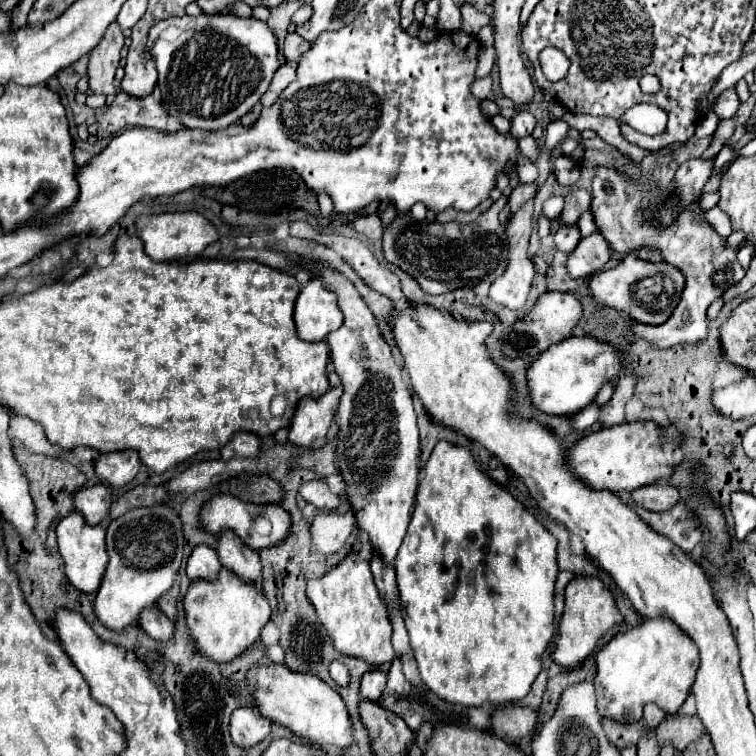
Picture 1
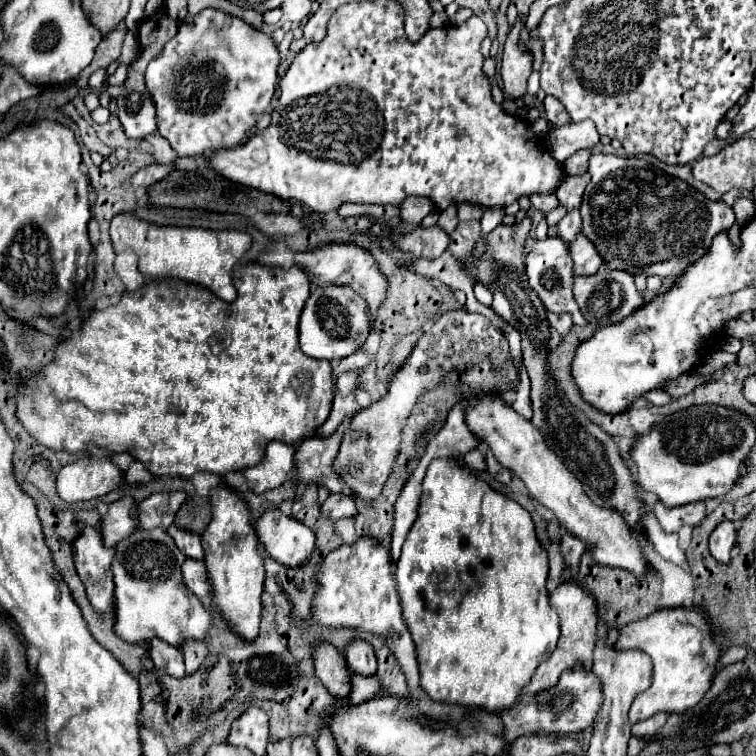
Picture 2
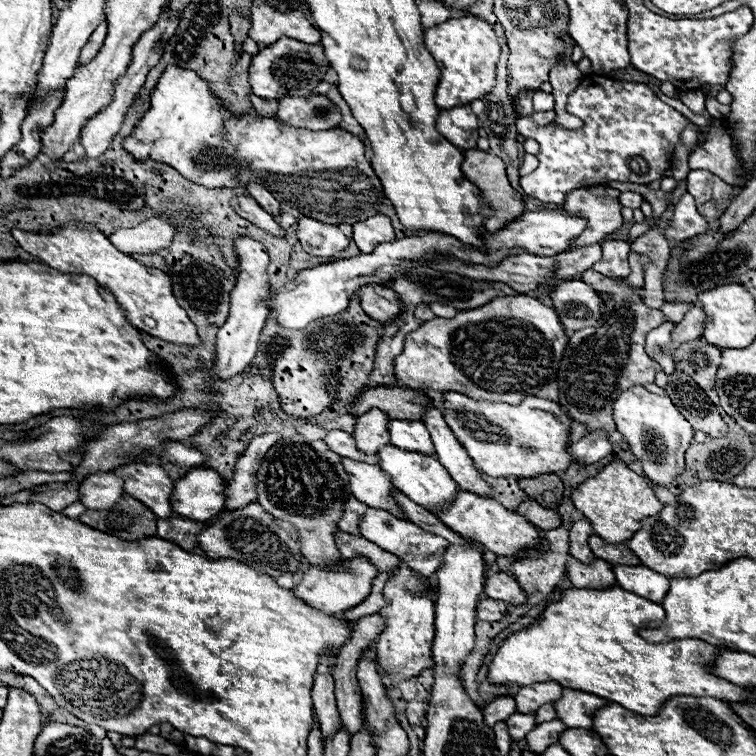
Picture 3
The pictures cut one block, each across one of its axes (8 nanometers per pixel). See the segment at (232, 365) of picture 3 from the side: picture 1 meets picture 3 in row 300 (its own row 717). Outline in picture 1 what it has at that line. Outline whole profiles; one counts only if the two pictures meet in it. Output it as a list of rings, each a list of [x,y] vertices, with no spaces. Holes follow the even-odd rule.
[[[236,708],[230,718],[230,736],[236,746],[250,748],[270,734],[272,722],[256,708]]]

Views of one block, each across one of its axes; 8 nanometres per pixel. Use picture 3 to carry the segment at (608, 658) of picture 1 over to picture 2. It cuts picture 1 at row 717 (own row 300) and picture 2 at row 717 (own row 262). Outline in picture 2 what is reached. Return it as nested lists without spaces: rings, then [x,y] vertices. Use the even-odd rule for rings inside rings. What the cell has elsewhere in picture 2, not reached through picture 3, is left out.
[[[662,608],[650,614],[650,618],[630,622],[626,628],[620,630],[614,648],[638,648],[646,652],[654,662],[654,682],[648,690],[636,696],[630,710],[632,724],[658,712],[686,712],[696,706],[708,692],[714,678],[716,662],[720,658],[720,648],[716,640],[708,636],[708,620],[700,608]]]

